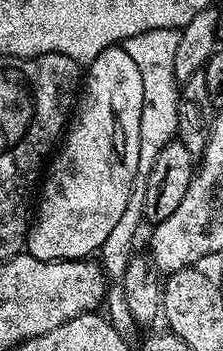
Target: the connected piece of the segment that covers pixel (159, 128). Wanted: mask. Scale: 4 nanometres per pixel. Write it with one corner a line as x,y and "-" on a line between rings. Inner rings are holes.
165,28
164,30
144,30
144,34
132,34
124,42
126,53
132,57
132,62
140,66
140,78
144,81
144,110
140,114
140,162
134,179
134,189
128,198
128,206
124,206
124,214
120,214
120,222
109,232
108,238
104,238
100,249
100,263
109,279
116,280
106,290
105,307
110,307
108,319
114,328
140,328
137,322
130,324
133,318
128,310
128,298
122,282
125,278
125,270
128,269
130,257
136,252
134,239
138,231
144,225
146,214
146,191
148,190
148,178
152,174
152,166
156,166
156,158
168,142
178,135
178,98
180,95
180,81
176,76
176,48
180,43
179,29

